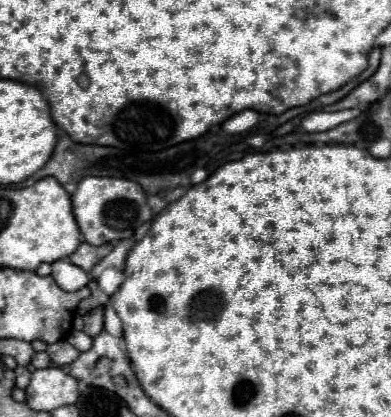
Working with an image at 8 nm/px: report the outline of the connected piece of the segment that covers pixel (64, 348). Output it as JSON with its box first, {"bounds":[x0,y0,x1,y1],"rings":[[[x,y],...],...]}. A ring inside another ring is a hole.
{"bounds":[47,340,80,366],"rings":[[[60,340],[54,344],[48,345],[47,353],[56,366],[69,365],[80,355],[80,351],[74,349],[66,340]]]}

